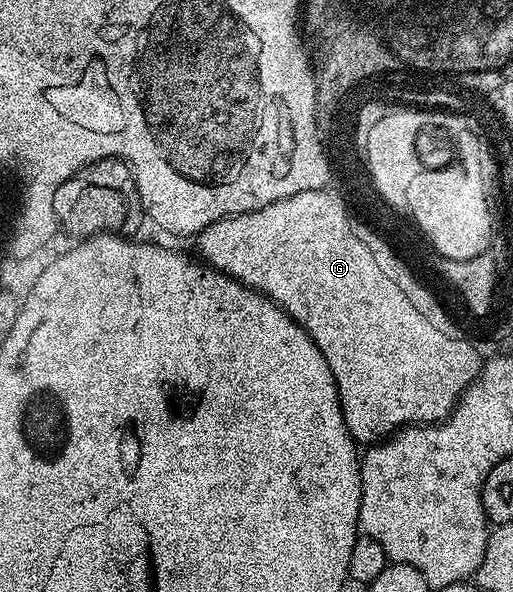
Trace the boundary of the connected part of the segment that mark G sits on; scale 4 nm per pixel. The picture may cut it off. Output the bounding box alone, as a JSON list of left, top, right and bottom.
[195,190,457,446]

